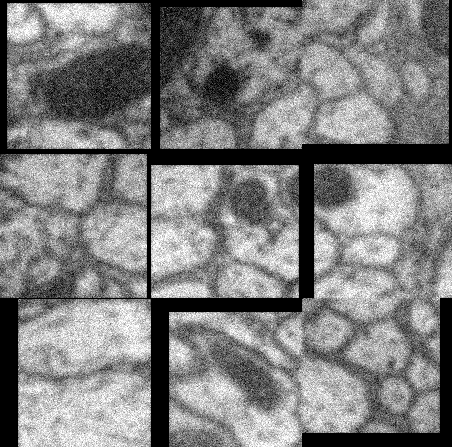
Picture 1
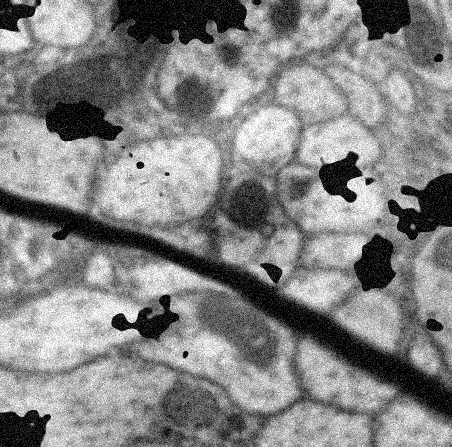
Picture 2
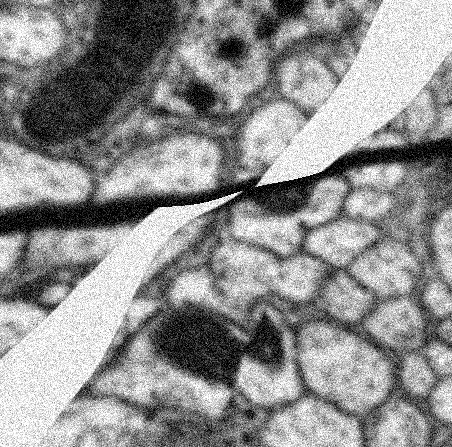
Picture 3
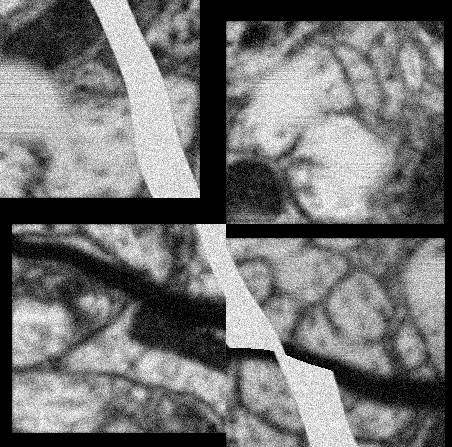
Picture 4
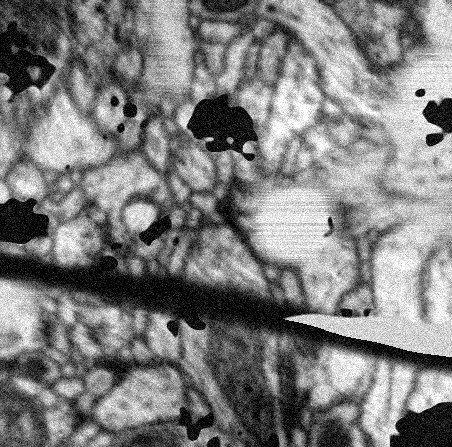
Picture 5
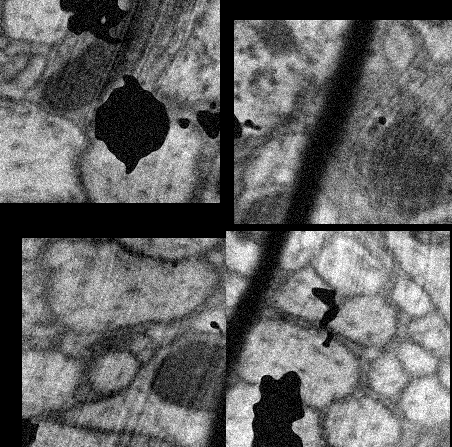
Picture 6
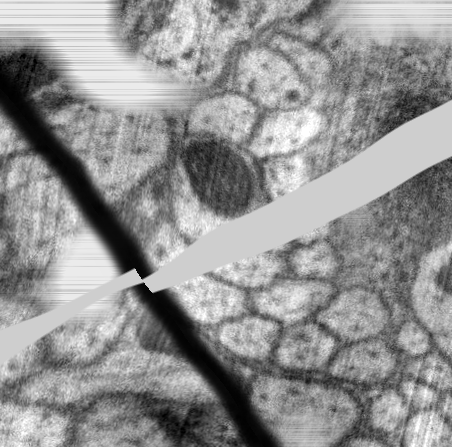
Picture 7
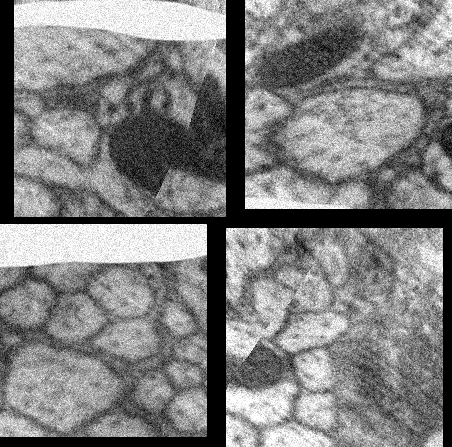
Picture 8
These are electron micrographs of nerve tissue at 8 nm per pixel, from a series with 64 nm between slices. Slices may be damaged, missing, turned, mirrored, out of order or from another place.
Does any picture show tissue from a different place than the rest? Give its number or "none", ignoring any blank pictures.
5

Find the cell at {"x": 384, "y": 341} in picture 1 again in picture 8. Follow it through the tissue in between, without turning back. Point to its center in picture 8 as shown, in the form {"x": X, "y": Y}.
{"x": 132, "y": 338}

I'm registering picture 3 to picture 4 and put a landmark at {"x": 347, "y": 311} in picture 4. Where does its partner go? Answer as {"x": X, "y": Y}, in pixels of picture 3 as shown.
{"x": 370, "y": 271}

